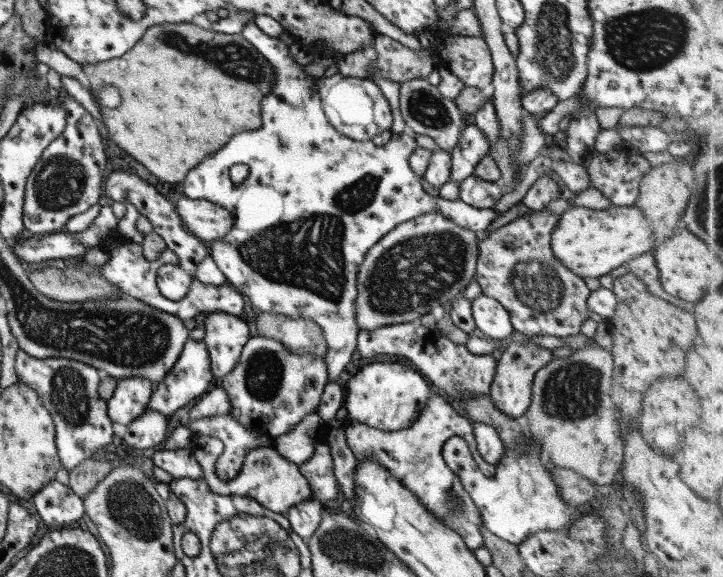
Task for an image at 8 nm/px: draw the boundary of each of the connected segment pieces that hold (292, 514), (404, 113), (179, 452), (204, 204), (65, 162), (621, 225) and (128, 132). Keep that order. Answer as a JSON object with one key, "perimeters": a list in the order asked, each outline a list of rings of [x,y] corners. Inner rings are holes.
{"perimeters":[[[[310,497],[305,502],[291,506],[284,518],[288,520],[291,530],[305,540],[318,527],[320,514],[323,512],[322,508],[322,503],[319,500]]],[[[413,78],[398,85],[398,108],[400,118],[406,129],[411,129],[415,135],[423,135],[433,139],[436,147],[451,154],[457,138],[462,132],[463,114],[459,112],[454,100],[449,100],[439,94],[437,86],[427,82],[426,78]]],[[[158,447],[147,452],[152,463],[176,478],[201,478],[201,467],[192,455],[190,447],[185,449],[163,450]]],[[[182,196],[173,203],[173,207],[185,228],[201,241],[221,239],[232,230],[231,213],[212,202]]],[[[63,91],[58,100],[65,108],[65,128],[42,150],[38,162],[27,177],[23,197],[23,226],[36,237],[58,233],[70,216],[97,203],[108,169],[98,126],[91,114]]],[[[570,206],[559,215],[559,221],[553,227],[550,250],[569,273],[584,280],[607,275],[633,256],[648,252],[654,240],[651,224],[637,206],[609,206],[603,210]]],[[[161,23],[143,32],[140,40],[120,57],[98,63],[81,65],[82,81],[91,94],[100,88],[113,86],[119,90],[119,96],[125,96],[117,108],[99,105],[101,122],[105,126],[111,142],[129,154],[135,162],[144,166],[166,187],[180,184],[187,171],[195,166],[207,152],[217,150],[229,136],[255,130],[261,125],[259,101],[271,89],[273,68],[271,64],[249,44],[241,34],[223,34],[199,27],[194,23]],[[227,46],[227,54],[233,54],[233,62],[227,72],[221,70],[217,54]]]]}

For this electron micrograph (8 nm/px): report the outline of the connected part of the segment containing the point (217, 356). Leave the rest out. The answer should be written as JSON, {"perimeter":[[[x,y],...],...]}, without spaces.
{"perimeter":[[[207,313],[197,318],[203,327],[203,342],[209,355],[210,370],[214,378],[232,372],[241,349],[249,340],[247,324],[226,313]]]}

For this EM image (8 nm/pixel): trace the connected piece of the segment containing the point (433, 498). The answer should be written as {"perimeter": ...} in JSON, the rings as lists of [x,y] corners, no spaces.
{"perimeter":[[[432,394],[425,401],[425,405],[419,407],[419,415],[409,427],[384,431],[371,428],[353,419],[346,419],[343,422],[343,434],[356,462],[361,462],[363,458],[379,462],[393,478],[397,478],[409,492],[413,492],[413,496],[425,506],[424,510],[427,510],[435,519],[441,520],[443,526],[455,530],[455,534],[459,534],[459,538],[465,542],[467,550],[472,551],[484,546],[479,532],[479,524],[482,523],[480,513],[469,498],[469,494],[463,490],[459,478],[447,468],[441,456],[443,443],[451,436],[461,437],[465,440],[483,476],[491,478],[494,467],[487,464],[478,453],[471,421],[457,413],[452,404],[441,396]]]}

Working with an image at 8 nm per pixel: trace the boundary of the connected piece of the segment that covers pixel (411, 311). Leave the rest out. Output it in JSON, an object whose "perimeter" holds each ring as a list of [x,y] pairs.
{"perimeter":[[[427,212],[411,220],[395,225],[371,249],[365,252],[358,267],[354,299],[355,324],[361,330],[371,330],[377,326],[416,322],[423,314],[429,313],[437,305],[447,306],[458,292],[473,279],[478,256],[475,233],[457,226],[455,222],[443,219],[439,212]]]}

